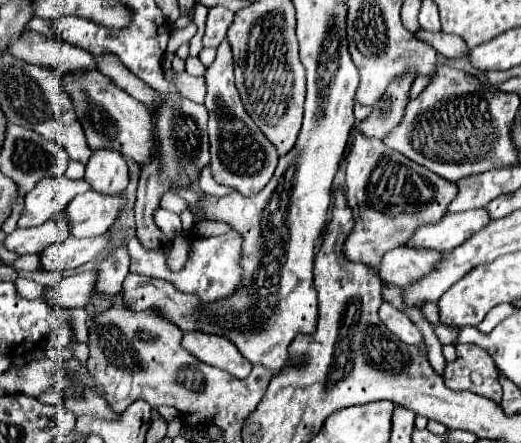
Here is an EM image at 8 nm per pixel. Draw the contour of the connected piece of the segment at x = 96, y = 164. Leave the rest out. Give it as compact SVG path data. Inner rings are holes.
M92 150L84 178L98 192L118 194L128 186L128 164L116 150Z

